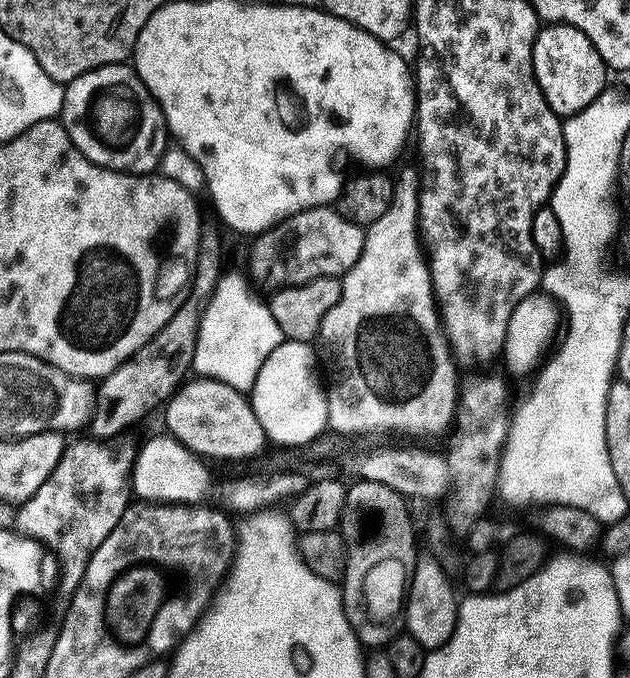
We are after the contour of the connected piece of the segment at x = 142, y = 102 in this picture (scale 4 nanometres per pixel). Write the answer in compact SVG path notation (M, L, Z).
M127 63L102 66L71 80L64 88L62 123L74 146L86 159L112 172L131 172L133 176L155 173L160 167L165 148L170 144L170 133L164 123L164 111L141 82L135 67Z

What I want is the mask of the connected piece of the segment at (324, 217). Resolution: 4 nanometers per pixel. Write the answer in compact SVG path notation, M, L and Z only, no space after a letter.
M335 207L307 208L259 233L248 252L248 272L251 283L265 284L268 290L289 284L305 284L323 276L343 277L364 249L365 229L342 218Z

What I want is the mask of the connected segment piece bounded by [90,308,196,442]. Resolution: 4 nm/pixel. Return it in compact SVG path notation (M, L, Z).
M184 308L174 310L174 318L170 318L170 322L166 322L150 342L146 342L146 346L139 348L126 363L119 364L109 376L99 381L90 421L91 435L95 439L106 442L117 437L114 435L138 423L146 412L167 405L177 388L185 383L184 371L192 368L196 349L196 328L187 328L183 324L185 314Z

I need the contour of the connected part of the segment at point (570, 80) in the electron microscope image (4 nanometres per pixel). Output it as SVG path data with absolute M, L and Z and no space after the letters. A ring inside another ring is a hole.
M548 24L536 33L534 50L532 51L532 69L536 75L538 86L557 116L567 118L575 116L586 106L590 106L605 91L610 75L598 50L578 30L569 24Z

